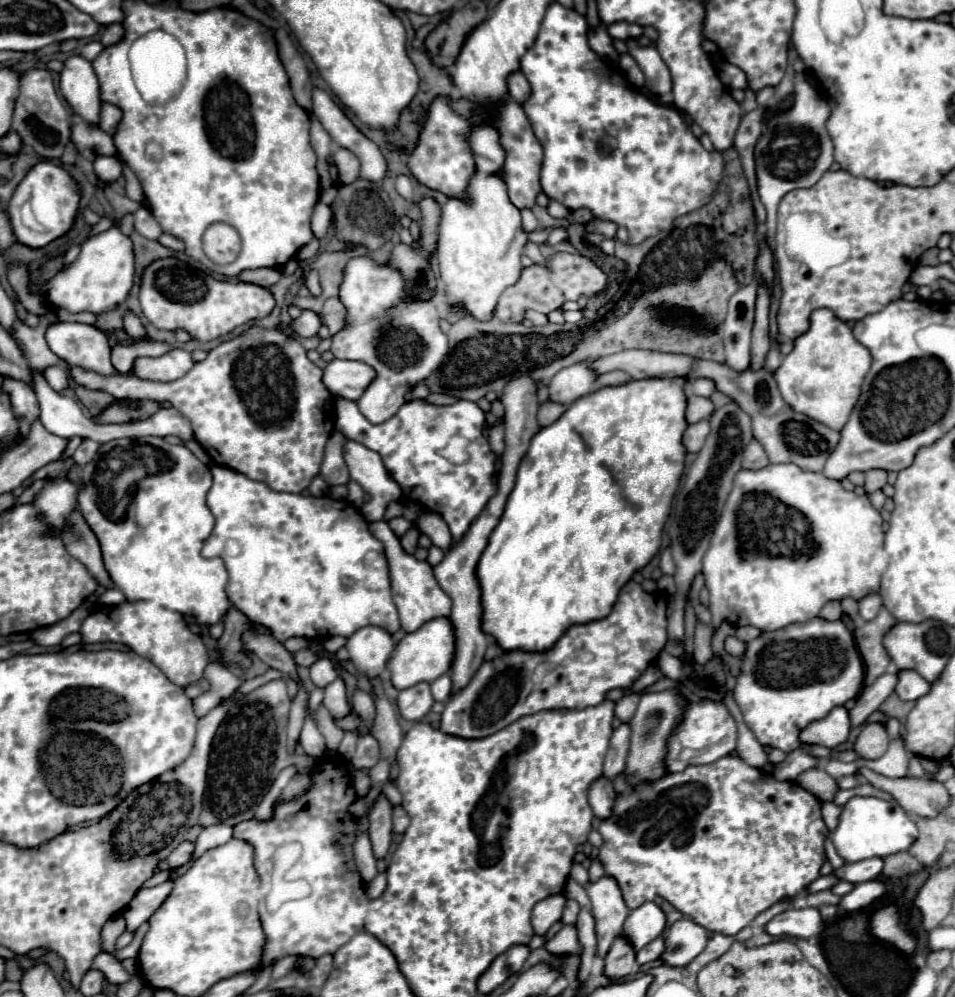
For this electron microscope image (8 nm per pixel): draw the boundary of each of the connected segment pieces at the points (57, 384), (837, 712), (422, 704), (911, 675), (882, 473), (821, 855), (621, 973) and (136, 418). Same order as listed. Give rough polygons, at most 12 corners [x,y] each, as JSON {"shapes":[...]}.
{"shapes":[[[48,366],[44,378],[56,392],[68,388],[68,374]],[[844,706],[800,730],[802,744],[836,748],[850,736]],[[430,684],[398,694],[404,720],[418,722],[434,704]],[[898,670],[900,700],[918,700],[930,684],[914,670]],[[868,470],[866,494],[886,484],[886,470]],[[728,754],[616,798],[598,860],[734,936],[826,860],[820,800]],[[616,938],[606,954],[604,976],[610,980],[638,972],[634,948]],[[114,400],[94,422],[130,424],[162,408],[156,400]]]}

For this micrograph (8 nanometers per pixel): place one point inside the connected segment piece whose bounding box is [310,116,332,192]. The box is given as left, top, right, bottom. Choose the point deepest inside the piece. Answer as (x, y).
(321, 142)

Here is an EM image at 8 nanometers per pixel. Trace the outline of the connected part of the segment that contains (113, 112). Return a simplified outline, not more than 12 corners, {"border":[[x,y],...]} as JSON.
{"border":[[102,102],[98,126],[114,134],[122,112]]}

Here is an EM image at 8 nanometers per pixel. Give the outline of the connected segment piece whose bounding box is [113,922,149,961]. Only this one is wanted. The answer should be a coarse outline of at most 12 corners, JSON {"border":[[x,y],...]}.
{"border":[[148,922],[134,934],[131,944],[113,955],[120,961],[136,958],[148,931]]}

